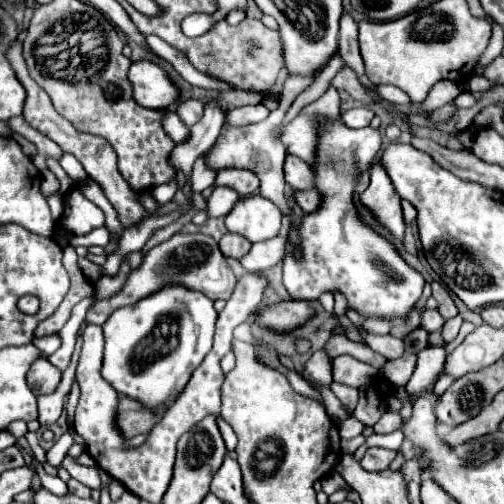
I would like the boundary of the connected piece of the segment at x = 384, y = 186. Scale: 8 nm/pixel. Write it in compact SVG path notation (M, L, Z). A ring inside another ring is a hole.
M374 162L370 168L370 186L362 192L360 200L376 214L376 218L398 238L404 236L404 220L400 196L394 190L392 180L386 176L382 162Z

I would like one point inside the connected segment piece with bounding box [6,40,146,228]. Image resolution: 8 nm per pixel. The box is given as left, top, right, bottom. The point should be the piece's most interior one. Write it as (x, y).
(95, 154)

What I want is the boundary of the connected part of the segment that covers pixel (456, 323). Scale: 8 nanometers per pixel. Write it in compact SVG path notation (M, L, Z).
M460 316L450 318L450 320L444 324L444 328L442 328L442 338L444 338L444 342L452 342L452 340L456 338L460 326L462 326L462 318L460 318Z

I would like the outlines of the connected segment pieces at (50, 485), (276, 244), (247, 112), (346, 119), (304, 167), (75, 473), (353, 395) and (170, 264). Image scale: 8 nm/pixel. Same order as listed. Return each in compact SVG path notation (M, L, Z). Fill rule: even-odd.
M44 468L38 470L38 476L40 476L40 480L42 480L42 486L44 486L46 490L50 490L52 494L56 494L56 496L66 496L66 494L68 494L66 482L62 482L58 476L48 476L48 474L44 472Z
M276 236L268 242L252 244L252 250L240 260L240 264L248 272L266 272L280 262L282 252L284 252L284 242L286 242L286 238Z
M263 104L246 105L242 108L234 108L230 110L228 120L232 122L230 126L246 126L252 122L260 122L269 114L269 110Z
M352 108L340 114L340 120L348 126L348 128L364 128L370 124L370 120L374 118L374 114L368 108Z
M288 154L284 160L284 176L292 190L310 190L314 184L314 172L308 162Z
M70 456L64 458L62 466L70 472L72 478L80 480L88 488L100 488L100 470L98 470L98 466L82 466L76 460L72 460Z
M330 384L330 390L336 394L336 398L348 408L348 410L354 410L356 406L356 400L358 400L358 390L356 388L346 388L344 384Z
M194 234L194 236L190 236L188 244L166 244L166 242L162 242L144 256L144 262L142 262L142 266L138 270L132 270L128 274L128 280L126 280L124 288L116 296L112 296L108 300L102 300L102 302L94 304L88 310L86 322L88 324L104 324L106 318L116 308L136 304L138 300L142 300L142 298L150 296L152 292L160 290L164 284L184 284L186 288L204 292L208 298L224 298L224 300L228 300L232 296L232 292L234 292L236 278L234 278L232 268L228 268L226 258L218 250L218 244L214 244L214 240L210 236Z

